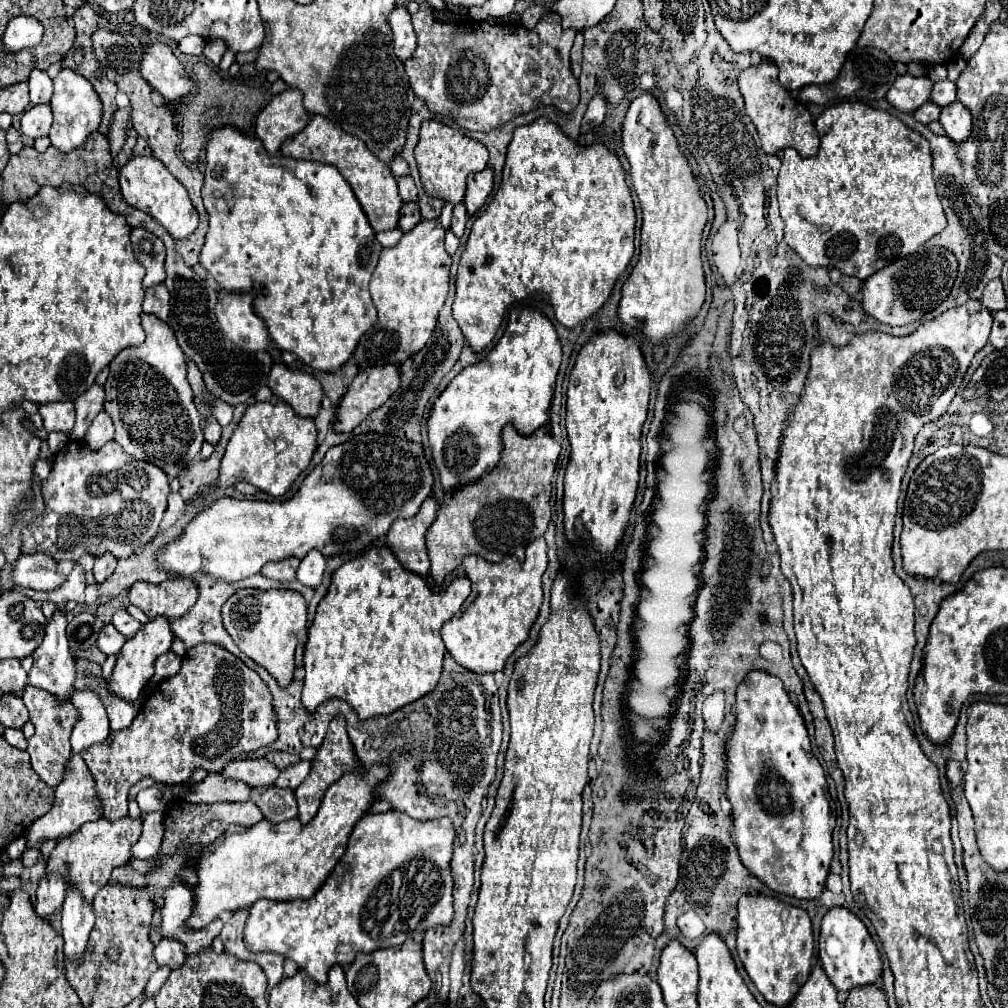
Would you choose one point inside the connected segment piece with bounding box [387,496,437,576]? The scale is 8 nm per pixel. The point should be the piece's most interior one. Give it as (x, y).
(406, 538)

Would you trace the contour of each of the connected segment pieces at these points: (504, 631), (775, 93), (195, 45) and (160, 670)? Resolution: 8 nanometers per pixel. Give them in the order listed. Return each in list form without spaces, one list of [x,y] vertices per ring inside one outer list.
[[[543,538],[531,542],[525,550],[525,560],[505,558],[503,562],[493,564],[471,554],[463,558],[461,566],[471,580],[473,590],[461,612],[443,624],[441,638],[459,666],[475,674],[499,672],[515,648],[527,640],[529,628],[537,618],[543,602],[541,576],[547,568],[547,544]]]
[[[763,62],[757,68],[747,68],[739,74],[739,90],[745,100],[745,110],[755,124],[761,146],[767,154],[779,154],[785,148],[795,148],[803,156],[813,156],[819,152],[819,134],[809,110],[797,104],[791,94],[777,80],[777,66],[773,62]]]
[[[187,36],[179,42],[179,50],[185,54],[193,54],[193,56],[201,56],[205,48],[205,40],[199,36]]]
[[[167,652],[155,660],[155,682],[163,682],[171,678],[181,666],[181,656],[175,656],[173,652]]]

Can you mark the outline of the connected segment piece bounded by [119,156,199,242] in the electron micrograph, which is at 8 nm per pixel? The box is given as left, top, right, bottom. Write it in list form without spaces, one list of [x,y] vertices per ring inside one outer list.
[[[153,156],[131,158],[119,170],[119,184],[125,202],[141,212],[147,212],[153,220],[157,220],[175,242],[183,242],[183,238],[189,238],[195,232],[199,224],[199,214],[193,208],[185,186],[167,170],[167,166],[163,166],[161,160]]]

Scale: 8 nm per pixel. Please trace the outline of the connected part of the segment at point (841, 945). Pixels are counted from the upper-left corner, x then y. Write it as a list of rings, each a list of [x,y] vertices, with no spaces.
[[[835,906],[831,908],[821,922],[821,936],[819,936],[819,960],[823,964],[825,974],[835,984],[837,990],[849,992],[855,986],[873,984],[881,976],[881,960],[879,950],[867,930],[867,926],[847,908]]]

